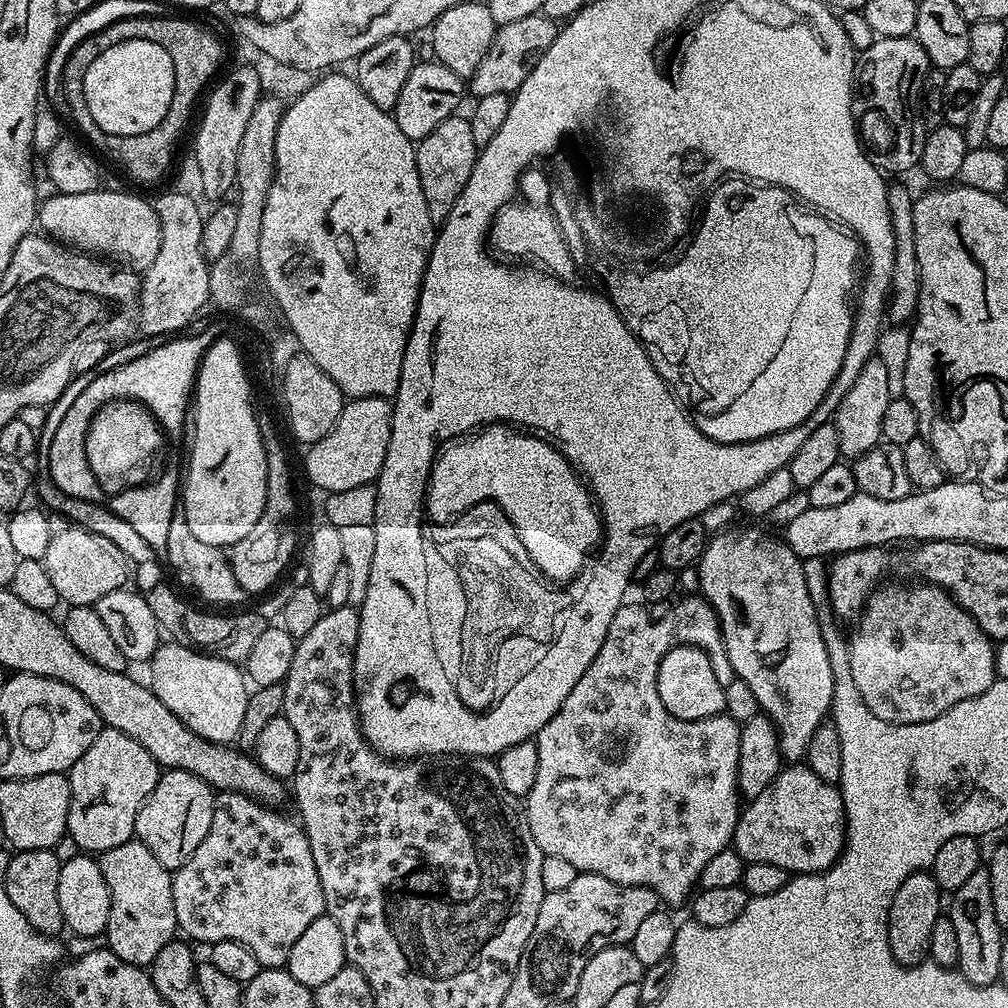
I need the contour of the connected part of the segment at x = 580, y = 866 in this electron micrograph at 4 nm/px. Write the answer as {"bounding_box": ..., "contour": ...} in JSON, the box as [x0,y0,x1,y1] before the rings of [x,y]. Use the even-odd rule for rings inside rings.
{"bounding_box":[526,598,742,905],"contour":[[[697,598],[697,600],[688,600],[685,604],[679,604],[679,602],[673,603],[671,610],[667,613],[666,617],[658,621],[651,620],[647,607],[641,606],[641,608],[639,608],[636,604],[628,603],[629,602],[621,603],[618,614],[614,614],[614,622],[610,622],[610,630],[606,630],[606,642],[602,642],[602,650],[598,650],[598,658],[594,658],[594,662],[590,662],[586,674],[582,674],[582,678],[578,678],[578,686],[574,686],[574,690],[570,690],[570,694],[566,698],[566,702],[562,702],[558,714],[554,714],[554,718],[550,718],[550,722],[546,722],[546,726],[542,726],[542,730],[534,738],[536,741],[536,749],[538,750],[538,778],[534,778],[534,786],[530,790],[528,797],[526,797],[526,815],[528,818],[528,825],[530,826],[530,834],[534,834],[534,842],[538,842],[538,846],[542,849],[545,856],[562,858],[566,862],[571,862],[571,864],[576,867],[577,873],[589,872],[590,874],[602,874],[602,878],[610,878],[610,882],[618,882],[622,886],[646,886],[650,890],[654,890],[656,895],[660,897],[665,905],[680,904],[684,899],[685,903],[685,901],[693,895],[697,885],[699,885],[702,866],[706,866],[706,862],[710,862],[710,858],[714,858],[714,854],[718,854],[724,848],[727,848],[732,844],[732,836],[736,832],[736,822],[742,811],[742,797],[740,795],[740,789],[736,786],[736,783],[738,782],[738,738],[740,737],[740,724],[727,714],[702,718],[701,720],[679,720],[678,718],[674,718],[674,714],[670,714],[666,710],[666,706],[662,706],[662,698],[658,698],[658,690],[656,689],[658,666],[661,665],[661,660],[665,654],[676,643],[676,638],[686,638],[689,637],[686,635],[694,634],[698,636],[698,638],[696,638],[697,647],[703,649],[713,663],[727,663],[724,636],[721,634],[721,626],[718,622],[715,610],[708,605],[708,601],[703,598]]]}

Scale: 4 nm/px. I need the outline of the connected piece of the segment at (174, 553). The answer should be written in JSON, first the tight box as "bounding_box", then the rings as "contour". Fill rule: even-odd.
{"bounding_box":[166,506,246,606],"contour":[[[180,506],[174,510],[174,518],[170,518],[166,563],[172,567],[172,572],[176,575],[175,583],[181,589],[189,588],[190,591],[197,592],[205,600],[203,601],[205,605],[236,604],[232,606],[240,606],[243,605],[240,603],[246,600],[242,586],[238,586],[238,578],[234,578],[234,570],[230,570],[227,551],[218,546],[210,546],[210,542],[199,540],[194,535],[194,530],[190,530],[190,522],[186,522],[186,514]]]}

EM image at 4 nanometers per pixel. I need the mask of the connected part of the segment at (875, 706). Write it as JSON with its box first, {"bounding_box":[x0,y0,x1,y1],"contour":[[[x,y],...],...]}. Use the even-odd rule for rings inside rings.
{"bounding_box":[848,582,996,724],"contour":[[[927,582],[917,583],[917,588],[887,584],[877,587],[868,597],[848,640],[850,674],[854,674],[862,702],[866,702],[878,718],[891,724],[930,722],[946,714],[950,706],[982,694],[996,681],[996,648],[992,637],[980,629],[978,622],[974,622],[972,615],[950,593]]]}

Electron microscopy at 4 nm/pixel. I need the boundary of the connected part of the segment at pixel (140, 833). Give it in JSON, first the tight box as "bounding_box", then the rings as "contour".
{"bounding_box":[135,768,215,869],"contour":[[[177,768],[161,771],[154,790],[138,810],[135,839],[142,841],[162,866],[178,869],[198,850],[198,842],[206,838],[215,805],[214,789],[202,778]]]}

